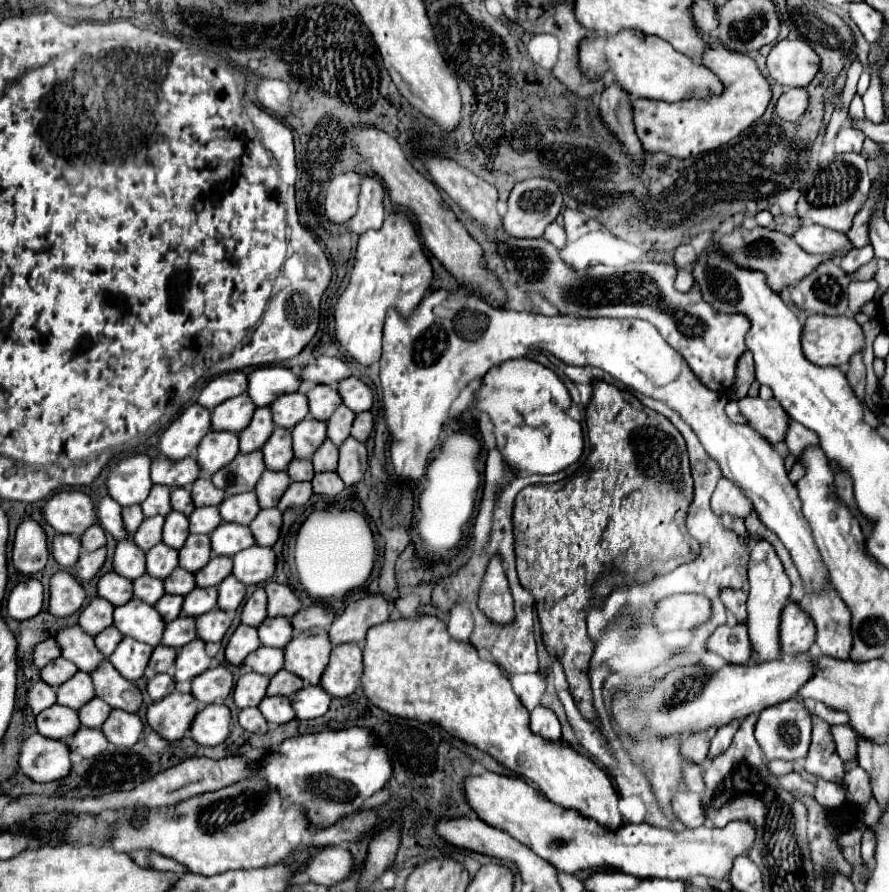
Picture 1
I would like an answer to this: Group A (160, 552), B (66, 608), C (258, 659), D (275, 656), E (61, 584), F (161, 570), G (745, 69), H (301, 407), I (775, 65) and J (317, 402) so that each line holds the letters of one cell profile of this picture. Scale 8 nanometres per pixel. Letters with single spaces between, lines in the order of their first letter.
A F
B E
C D
G
H
I
J

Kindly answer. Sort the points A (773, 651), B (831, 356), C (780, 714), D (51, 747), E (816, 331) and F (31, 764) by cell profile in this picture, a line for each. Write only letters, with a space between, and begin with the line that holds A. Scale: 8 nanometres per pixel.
A
B E
C
D F

